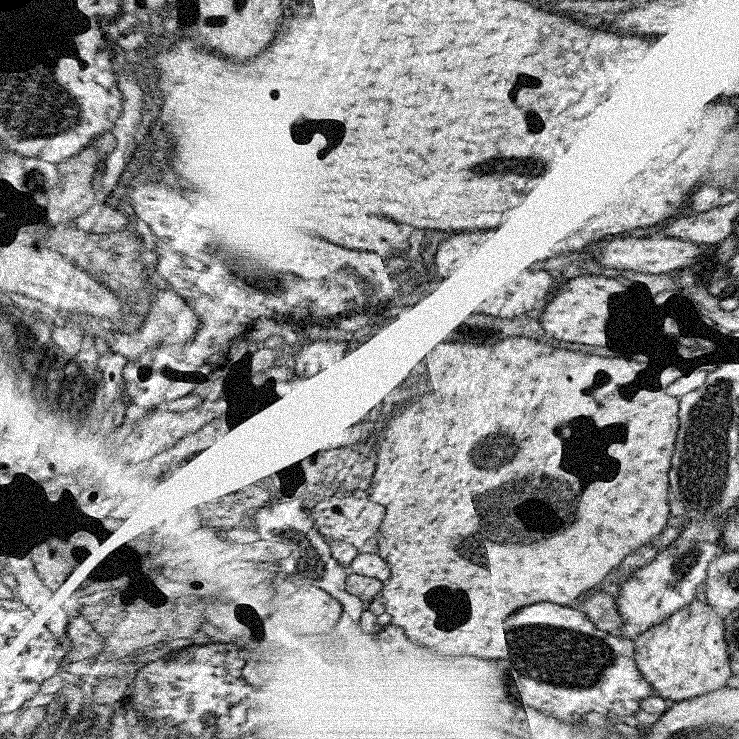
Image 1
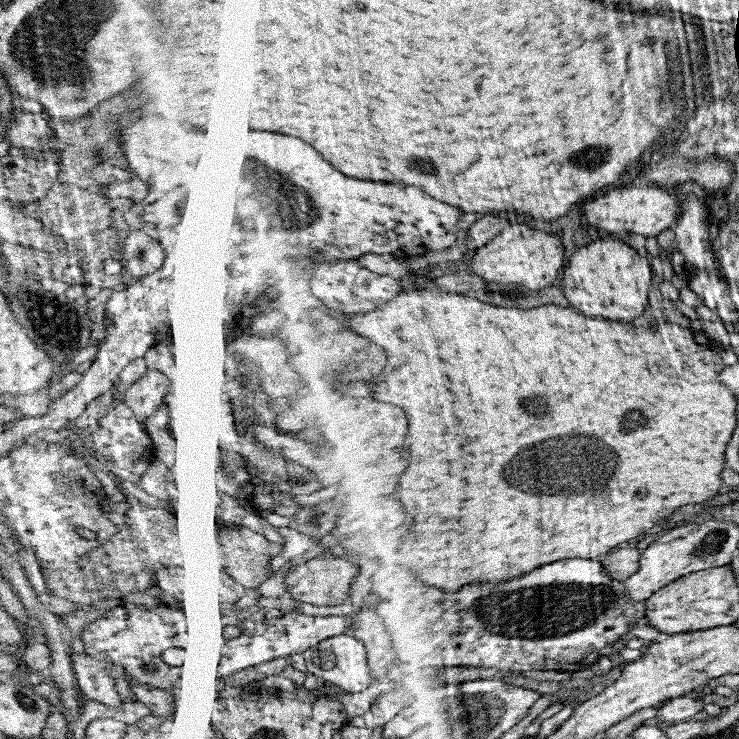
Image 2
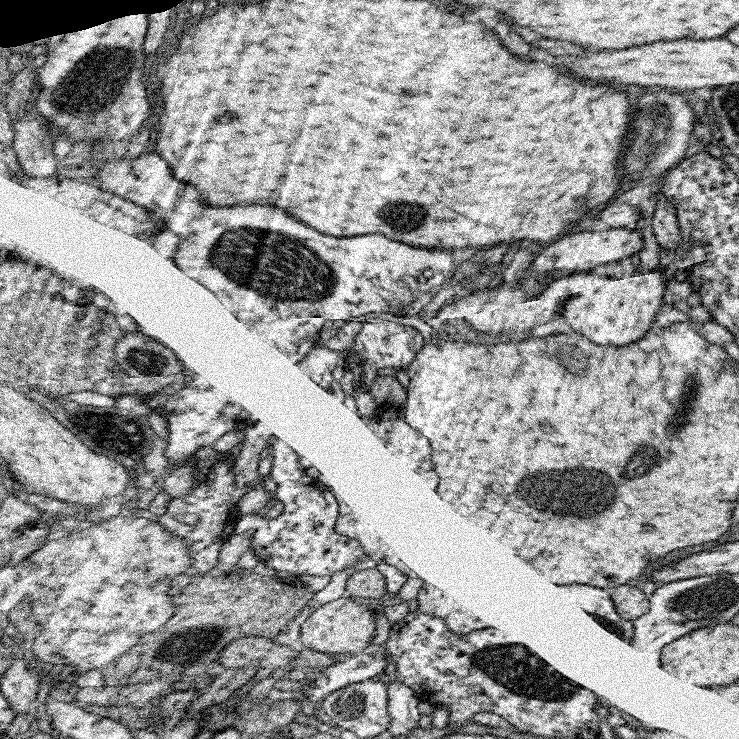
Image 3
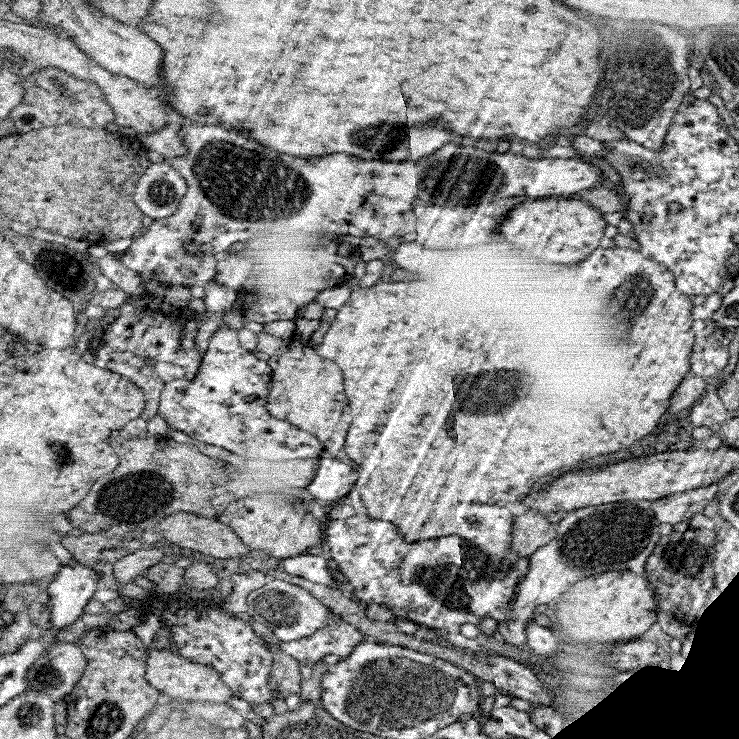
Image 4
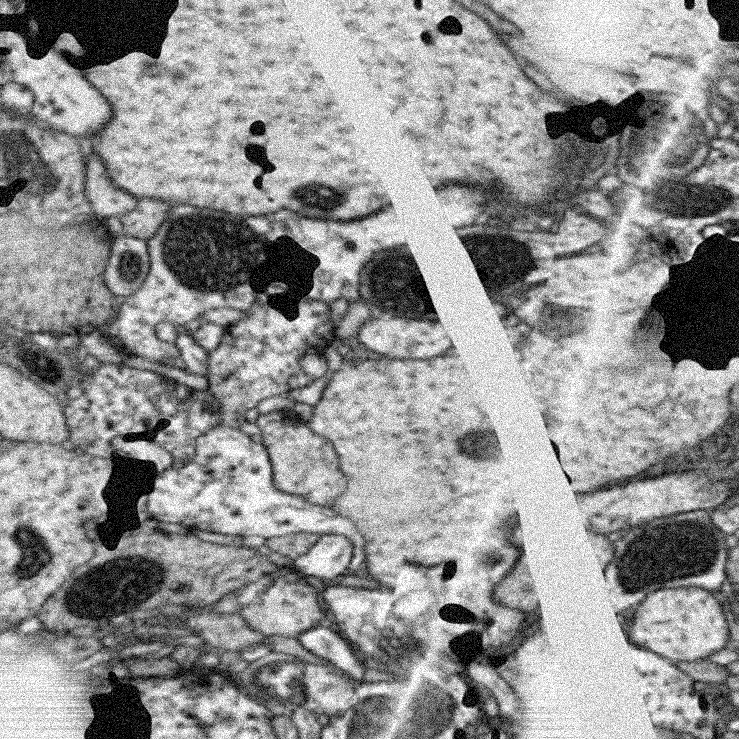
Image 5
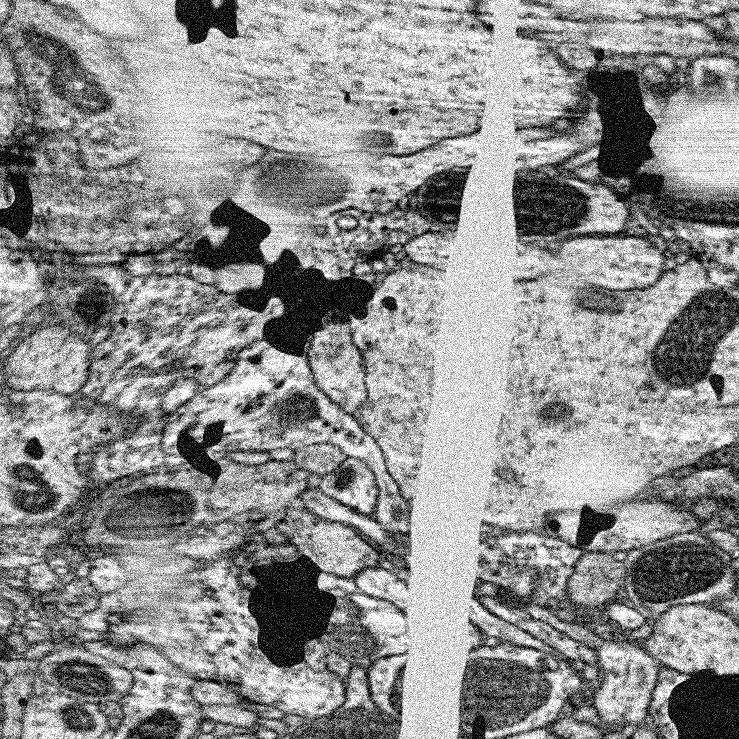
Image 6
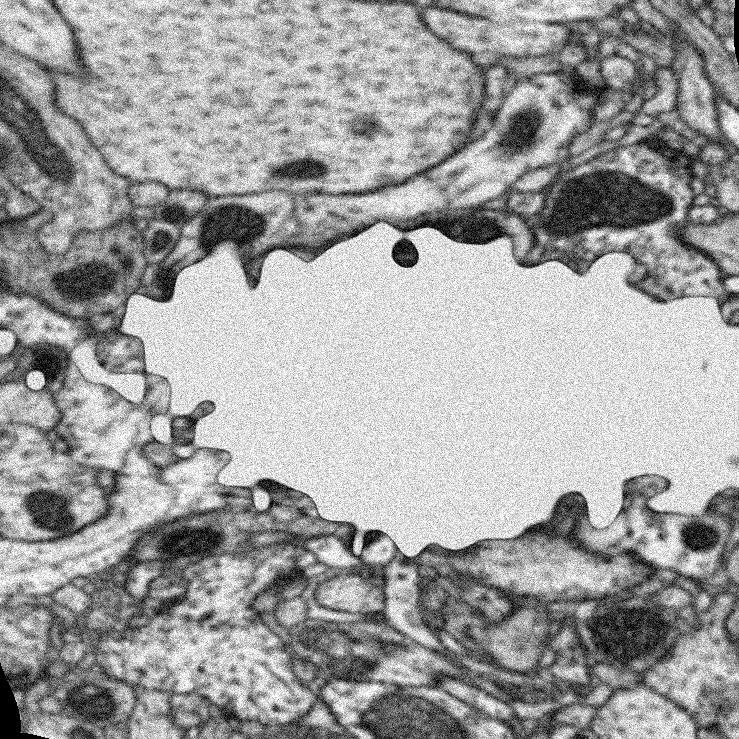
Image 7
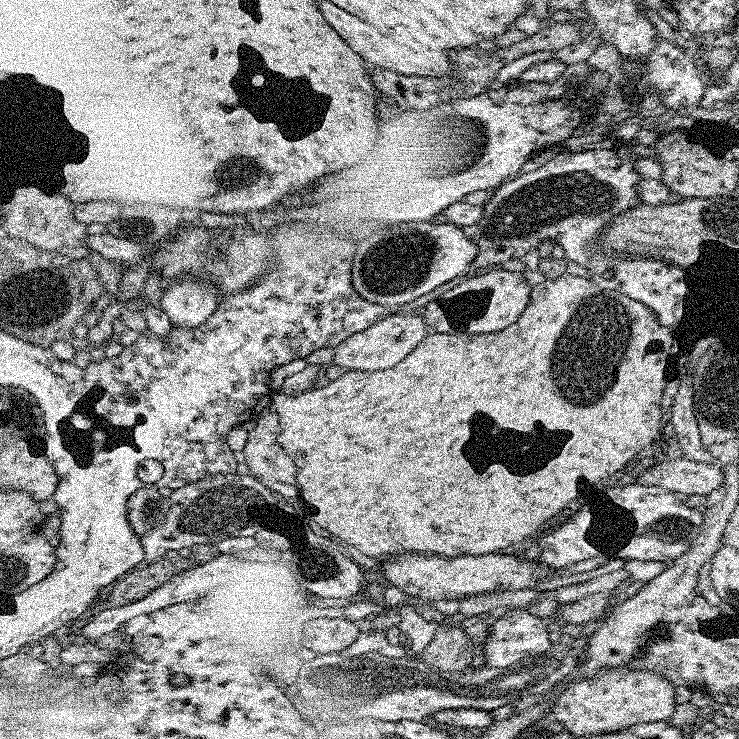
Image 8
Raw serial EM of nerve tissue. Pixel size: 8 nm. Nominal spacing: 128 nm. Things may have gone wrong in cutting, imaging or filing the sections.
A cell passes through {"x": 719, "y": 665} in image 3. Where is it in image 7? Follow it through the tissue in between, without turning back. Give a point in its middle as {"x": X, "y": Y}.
{"x": 641, "y": 725}

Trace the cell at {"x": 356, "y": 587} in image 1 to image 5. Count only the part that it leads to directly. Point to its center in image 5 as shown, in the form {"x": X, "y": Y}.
{"x": 295, "y": 545}

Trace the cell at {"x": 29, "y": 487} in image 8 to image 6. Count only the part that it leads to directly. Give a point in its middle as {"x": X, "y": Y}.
{"x": 40, "y": 358}

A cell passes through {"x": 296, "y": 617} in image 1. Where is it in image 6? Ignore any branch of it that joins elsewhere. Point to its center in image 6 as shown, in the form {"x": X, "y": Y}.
{"x": 341, "y": 550}

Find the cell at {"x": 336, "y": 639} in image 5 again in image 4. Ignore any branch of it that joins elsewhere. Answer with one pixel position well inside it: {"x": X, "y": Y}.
{"x": 314, "y": 568}

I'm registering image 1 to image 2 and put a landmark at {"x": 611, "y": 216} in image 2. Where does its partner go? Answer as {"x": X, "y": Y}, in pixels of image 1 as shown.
{"x": 590, "y": 259}

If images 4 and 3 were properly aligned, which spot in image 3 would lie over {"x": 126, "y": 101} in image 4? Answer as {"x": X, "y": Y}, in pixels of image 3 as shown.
{"x": 121, "y": 218}

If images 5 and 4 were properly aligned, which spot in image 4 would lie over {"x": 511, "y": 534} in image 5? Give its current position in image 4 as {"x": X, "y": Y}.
{"x": 492, "y": 500}

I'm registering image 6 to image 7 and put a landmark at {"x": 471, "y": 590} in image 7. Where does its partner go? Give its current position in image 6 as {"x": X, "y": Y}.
{"x": 526, "y": 549}

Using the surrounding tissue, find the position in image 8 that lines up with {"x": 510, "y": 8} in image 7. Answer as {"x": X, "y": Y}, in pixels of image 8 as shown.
{"x": 421, "y": 32}

